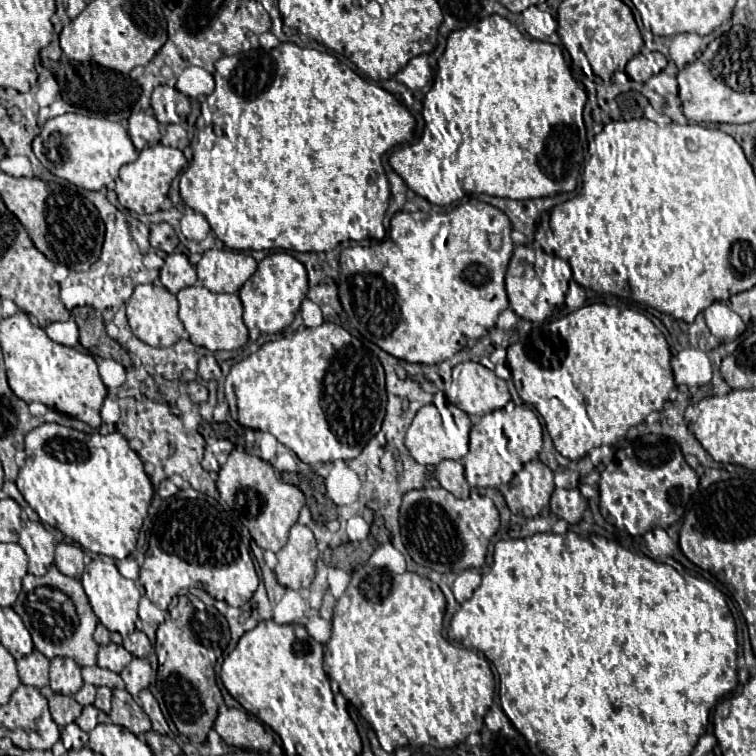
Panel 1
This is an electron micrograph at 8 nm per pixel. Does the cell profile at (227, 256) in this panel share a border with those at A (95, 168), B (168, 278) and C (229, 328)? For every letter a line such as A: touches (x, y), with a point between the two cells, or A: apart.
A: apart
B: touches (196, 273)
C: touches (214, 291)

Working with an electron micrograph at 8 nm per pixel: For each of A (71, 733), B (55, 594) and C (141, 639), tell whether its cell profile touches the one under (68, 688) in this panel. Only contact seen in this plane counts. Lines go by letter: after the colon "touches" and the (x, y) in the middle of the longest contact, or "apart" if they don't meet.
A: apart
B: touches (68, 657)
C: apart

